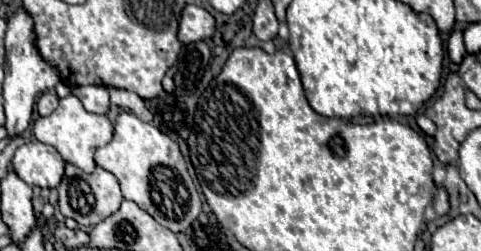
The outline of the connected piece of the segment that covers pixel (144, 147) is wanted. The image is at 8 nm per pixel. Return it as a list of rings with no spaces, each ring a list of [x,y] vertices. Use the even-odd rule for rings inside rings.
[[[133,112],[117,114],[113,138],[109,144],[95,150],[95,164],[117,176],[121,192],[127,200],[133,200],[139,208],[175,234],[189,228],[191,222],[201,214],[201,200],[187,172],[179,146],[159,128],[143,122]]]

